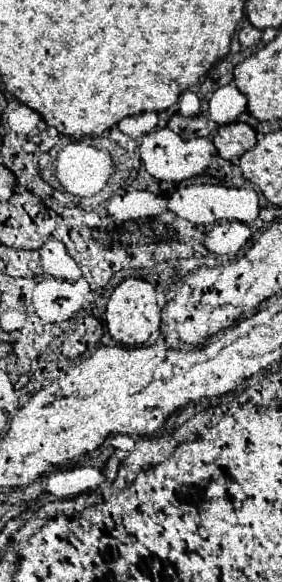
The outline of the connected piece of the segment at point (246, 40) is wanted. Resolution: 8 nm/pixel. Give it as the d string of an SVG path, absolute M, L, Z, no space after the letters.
M247 24L247 26L243 26L239 30L239 42L243 46L255 46L259 42L259 38L261 38L261 32L255 26L251 26L251 24Z

